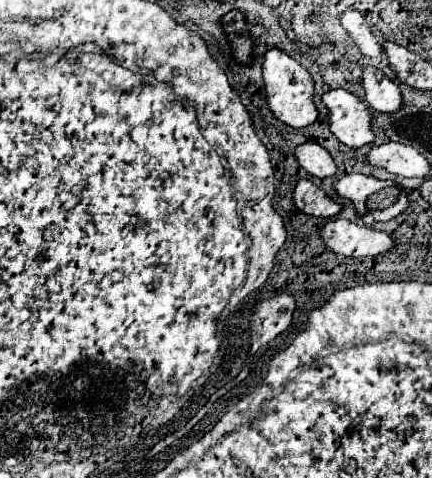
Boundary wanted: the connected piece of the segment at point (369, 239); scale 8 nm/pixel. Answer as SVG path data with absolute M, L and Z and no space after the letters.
M342 218L330 220L320 230L320 236L332 252L352 258L378 256L386 250L396 248L396 238L392 238L390 234L372 230L364 222L352 222Z

